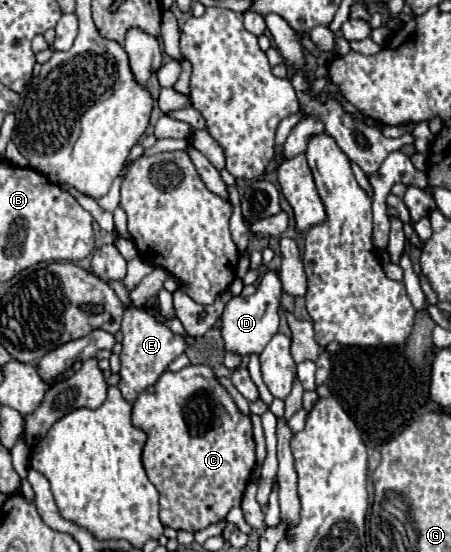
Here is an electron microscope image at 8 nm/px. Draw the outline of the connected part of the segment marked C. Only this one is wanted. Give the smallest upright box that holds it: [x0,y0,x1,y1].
[133,365,255,533]

